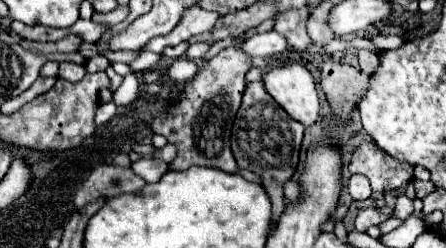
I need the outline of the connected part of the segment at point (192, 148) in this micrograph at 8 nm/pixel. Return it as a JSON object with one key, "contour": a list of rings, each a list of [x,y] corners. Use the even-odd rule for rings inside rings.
{"contour":[[[240,41],[222,49],[216,57],[212,57],[196,73],[196,77],[184,85],[178,103],[166,109],[164,117],[154,121],[152,125],[154,133],[164,135],[168,143],[176,145],[178,149],[176,159],[170,163],[172,171],[182,171],[192,165],[216,167],[226,173],[242,171],[230,151],[230,129],[246,87],[244,75],[252,65],[250,65],[250,57],[238,53],[238,43]]]}

